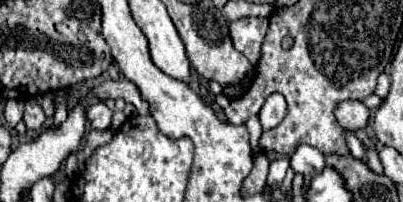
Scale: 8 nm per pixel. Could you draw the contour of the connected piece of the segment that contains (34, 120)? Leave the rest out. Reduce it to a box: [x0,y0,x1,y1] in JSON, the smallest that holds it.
[24,99,46,129]

